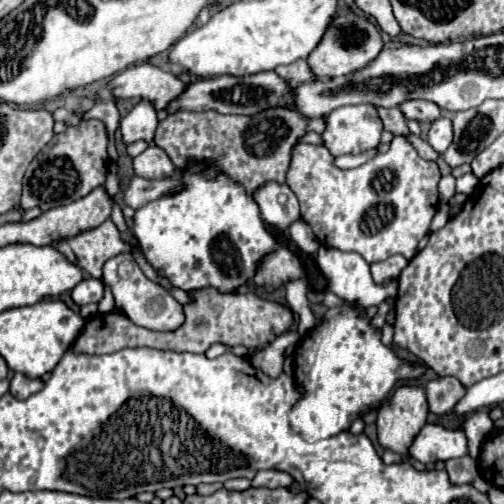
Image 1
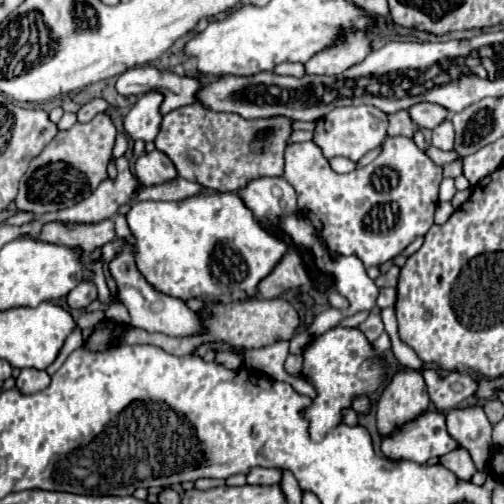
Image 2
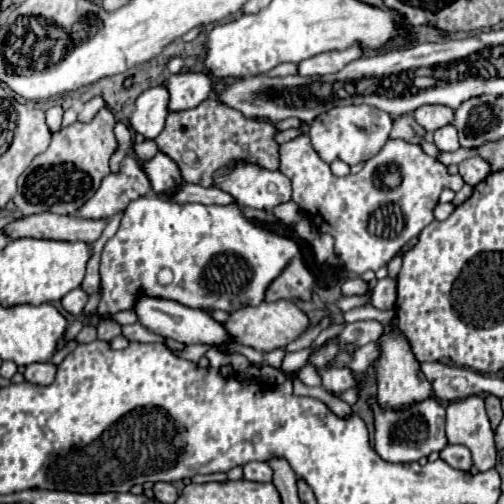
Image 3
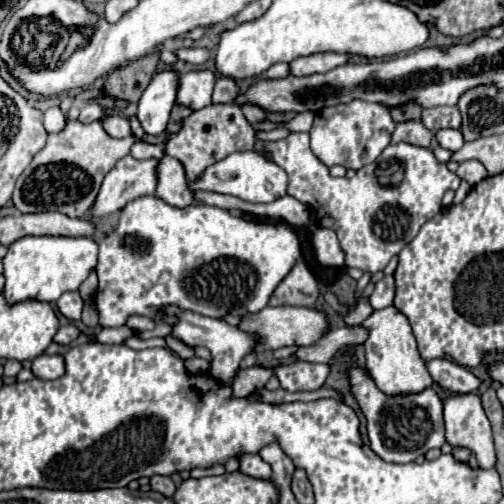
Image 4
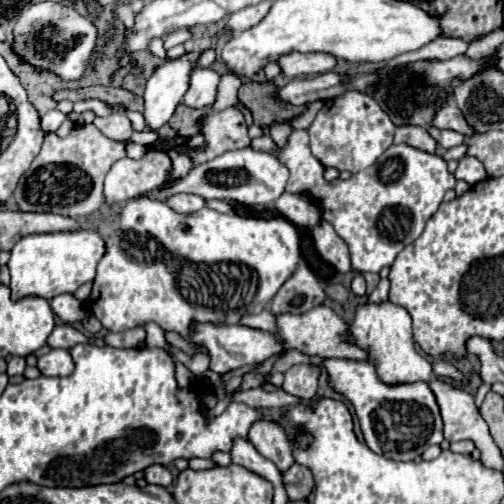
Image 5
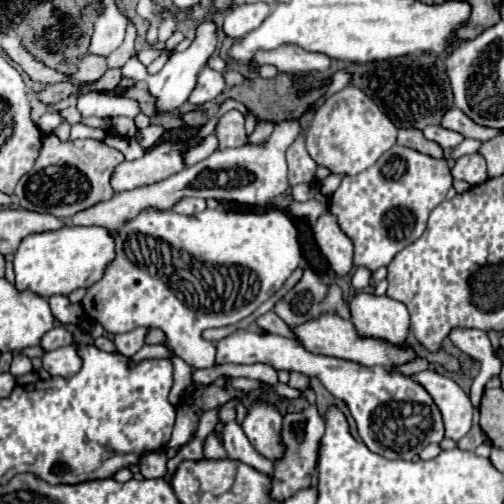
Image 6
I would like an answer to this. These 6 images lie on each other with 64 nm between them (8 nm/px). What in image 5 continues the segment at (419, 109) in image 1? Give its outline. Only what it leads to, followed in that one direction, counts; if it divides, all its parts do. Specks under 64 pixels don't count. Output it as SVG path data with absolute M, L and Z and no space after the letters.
M446 104L436 112L436 118L432 122L432 126L436 128L448 128L448 130L456 130L462 136L470 138L476 136L476 132L472 132L472 126L464 120L464 114L460 112L460 108L456 104Z

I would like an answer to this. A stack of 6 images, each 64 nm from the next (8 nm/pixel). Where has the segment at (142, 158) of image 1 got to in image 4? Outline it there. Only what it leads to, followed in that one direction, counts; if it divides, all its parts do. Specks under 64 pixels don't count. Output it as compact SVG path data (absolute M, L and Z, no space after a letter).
M164 156L160 160L156 196L174 208L198 206L196 200L192 200L192 192L186 188L186 172L180 160L172 156Z

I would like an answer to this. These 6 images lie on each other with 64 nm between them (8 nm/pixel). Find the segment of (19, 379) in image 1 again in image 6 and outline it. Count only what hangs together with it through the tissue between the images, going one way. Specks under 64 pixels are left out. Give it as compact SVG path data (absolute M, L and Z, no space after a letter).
M62 346L58 350L46 352L42 356L44 362L44 370L48 370L52 376L60 376L60 378L68 378L74 376L76 372L80 372L80 354L76 352L76 346Z

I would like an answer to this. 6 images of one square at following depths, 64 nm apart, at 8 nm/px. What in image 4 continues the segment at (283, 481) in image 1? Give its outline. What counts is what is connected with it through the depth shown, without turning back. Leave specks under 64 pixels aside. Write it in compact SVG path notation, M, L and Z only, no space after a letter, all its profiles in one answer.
M258 454L256 456L238 456L240 470L248 476L262 478L262 480L272 480L272 466L264 462Z

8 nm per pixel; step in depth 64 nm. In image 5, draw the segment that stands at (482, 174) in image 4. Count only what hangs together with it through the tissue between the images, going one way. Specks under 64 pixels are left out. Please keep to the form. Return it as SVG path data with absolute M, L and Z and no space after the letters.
M464 156L460 162L458 162L458 168L454 172L454 176L458 180L466 180L470 186L486 180L486 168L484 164L480 164L480 160L476 160L474 156Z

